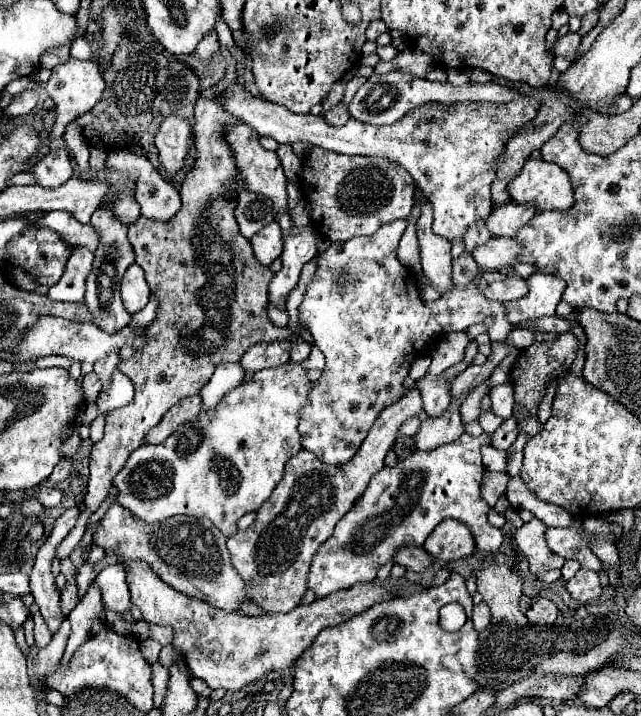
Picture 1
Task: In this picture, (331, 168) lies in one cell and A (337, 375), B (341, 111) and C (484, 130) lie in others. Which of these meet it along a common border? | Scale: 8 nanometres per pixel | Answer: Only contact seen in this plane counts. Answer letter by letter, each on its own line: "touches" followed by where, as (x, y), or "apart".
A: touches (352, 237)
B: apart
C: touches (370, 156)

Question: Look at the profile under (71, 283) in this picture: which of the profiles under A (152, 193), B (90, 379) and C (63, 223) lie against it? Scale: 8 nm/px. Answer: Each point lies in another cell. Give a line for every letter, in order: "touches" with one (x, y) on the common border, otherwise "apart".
A: apart
B: apart
C: touches (86, 248)

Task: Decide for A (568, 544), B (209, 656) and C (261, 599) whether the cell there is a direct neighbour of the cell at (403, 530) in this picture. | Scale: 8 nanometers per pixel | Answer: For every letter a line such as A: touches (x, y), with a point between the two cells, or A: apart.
A: apart
B: touches (346, 589)
C: touches (336, 525)

